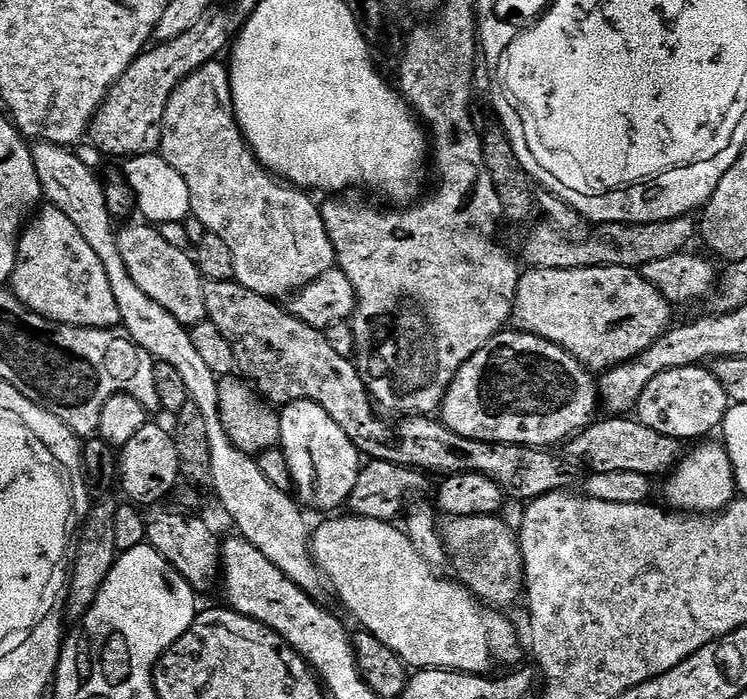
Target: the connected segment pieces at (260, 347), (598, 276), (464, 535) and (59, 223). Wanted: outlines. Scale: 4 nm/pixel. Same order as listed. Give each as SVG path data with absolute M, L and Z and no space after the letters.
M235 279L207 281L204 297L208 311L206 319L222 330L222 338L226 338L234 350L236 372L272 406L299 400L322 406L322 410L346 430L346 438L354 442L361 457L385 460L425 474L437 472L440 478L484 474L486 478L492 478L512 502L531 502L581 483L581 465L571 458L555 456L555 451L546 448L462 438L462 434L454 434L454 430L432 416L407 417L403 421L404 440L396 440L390 425L372 417L373 409L355 363L337 354L330 342L326 342L321 329L306 326L306 322L294 318L287 307L280 305L279 308L275 299L246 290L246 286L237 284Z
M528 268L518 282L510 320L519 331L541 336L562 346L562 350L569 352L589 372L603 374L650 350L650 346L654 346L654 342L658 342L658 338L662 338L662 334L673 327L672 312L674 308L668 299L644 277L643 271L634 268Z
M499 515L474 518L454 516L445 519L442 535L450 568L456 571L455 579L477 600L497 610L508 610L519 596L521 599L525 591L524 559L520 553L517 535Z
M51 206L41 207L20 233L10 291L31 312L59 324L111 329L120 324L118 302L114 302L106 266L98 262L98 254L82 238L78 226L62 210Z

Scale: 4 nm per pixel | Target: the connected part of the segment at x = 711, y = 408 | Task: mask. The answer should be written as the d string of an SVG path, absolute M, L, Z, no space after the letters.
M707 367L675 368L658 374L658 378L642 390L634 416L641 424L650 426L650 430L658 430L658 434L666 434L681 442L700 442L723 425L729 407L730 401L726 390L722 390L722 382L718 382Z

